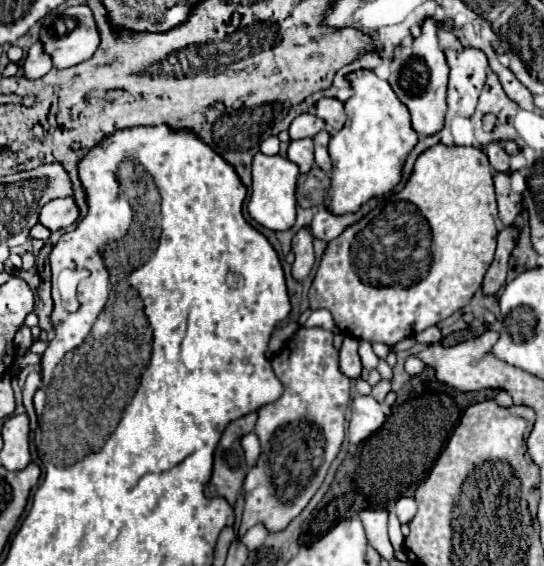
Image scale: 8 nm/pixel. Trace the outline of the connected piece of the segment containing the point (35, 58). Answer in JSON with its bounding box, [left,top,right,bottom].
[22,43,52,79]

